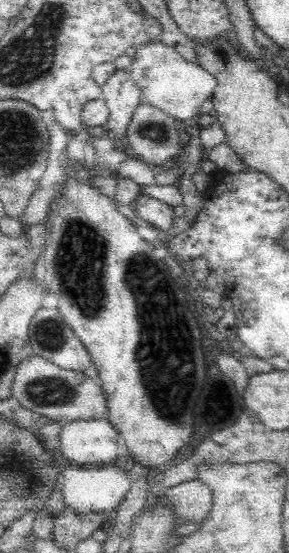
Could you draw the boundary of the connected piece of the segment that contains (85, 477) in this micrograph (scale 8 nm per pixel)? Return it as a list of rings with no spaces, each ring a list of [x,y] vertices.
[[[117,463],[103,466],[99,469],[83,469],[77,466],[66,465],[59,472],[60,486],[64,503],[76,514],[91,514],[111,512],[127,494],[131,483],[142,474],[141,469],[135,467],[131,470],[133,475],[127,475],[129,471],[120,467]]]

